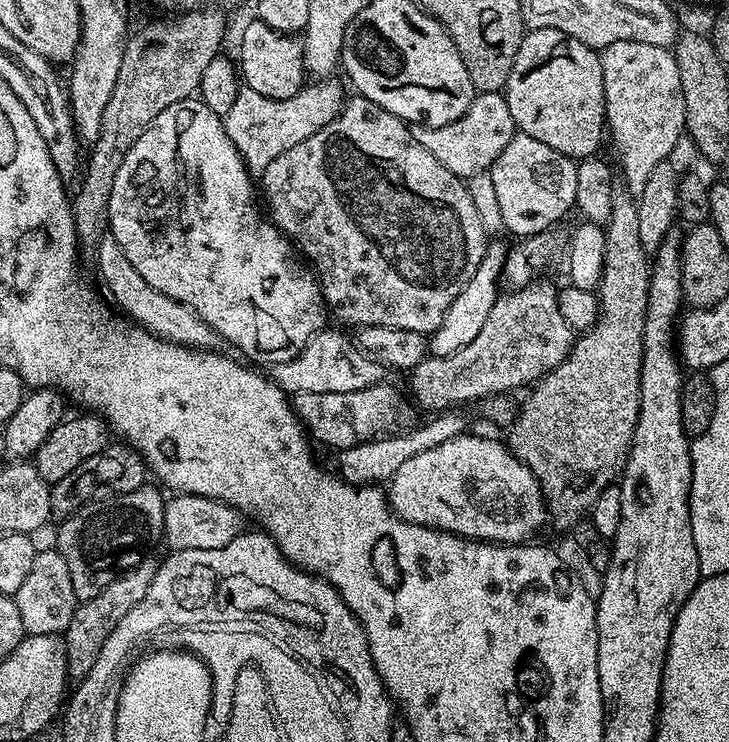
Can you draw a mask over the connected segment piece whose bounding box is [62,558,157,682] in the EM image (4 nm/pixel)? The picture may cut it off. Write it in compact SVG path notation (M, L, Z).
M152 558L141 559L136 567L129 572L122 573L102 594L94 594L94 598L77 603L74 618L70 618L70 626L62 633L62 639L66 646L66 658L68 659L68 674L73 681L79 682L90 674L90 669L94 667L94 662L101 652L106 638L114 631L114 626L134 610L138 602L142 602L143 595L150 590L150 582L156 573L157 561Z

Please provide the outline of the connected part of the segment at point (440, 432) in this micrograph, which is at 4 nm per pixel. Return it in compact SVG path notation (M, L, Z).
M444 410L428 418L419 428L414 426L397 434L384 434L375 440L364 440L352 448L339 449L335 471L345 484L357 486L376 486L381 482L391 481L392 475L402 467L414 454L422 454L422 450L430 450L433 446L442 446L442 442L450 442L450 438L465 435L464 420L459 411Z

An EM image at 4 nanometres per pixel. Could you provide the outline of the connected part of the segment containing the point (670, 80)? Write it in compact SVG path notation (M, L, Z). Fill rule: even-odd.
M614 42L600 52L602 78L604 79L604 118L610 133L610 144L616 147L618 172L624 175L623 187L638 194L646 186L650 173L658 162L669 159L680 140L685 135L684 95L682 78L678 74L678 62L669 49L662 46L646 46L646 42Z

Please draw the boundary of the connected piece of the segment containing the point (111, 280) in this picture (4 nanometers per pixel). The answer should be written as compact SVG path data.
M105 234L101 238L94 249L94 255L96 255L96 268L100 271L113 302L121 308L119 311L129 321L147 329L153 336L161 336L164 340L183 344L185 348L212 350L217 347L216 331L206 326L206 322L202 322L202 318L198 318L198 314L194 314L192 308L162 294L162 290L154 290L154 286L150 286L150 282L146 282L146 278L142 278L142 274L138 274L134 266L130 266L130 258L122 254L122 246L118 246L118 242L111 234Z

